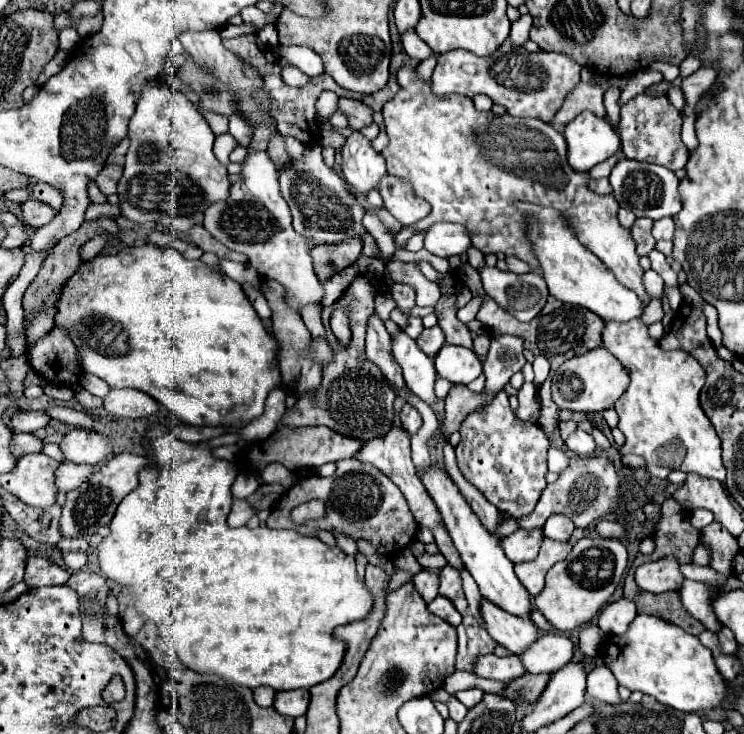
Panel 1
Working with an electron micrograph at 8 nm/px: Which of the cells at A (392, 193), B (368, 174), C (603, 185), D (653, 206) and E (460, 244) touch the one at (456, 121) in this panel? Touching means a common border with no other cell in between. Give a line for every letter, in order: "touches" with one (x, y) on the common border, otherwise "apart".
A: touches (415, 195)
B: touches (385, 161)
C: touches (595, 192)
D: touches (616, 201)
E: touches (453, 222)

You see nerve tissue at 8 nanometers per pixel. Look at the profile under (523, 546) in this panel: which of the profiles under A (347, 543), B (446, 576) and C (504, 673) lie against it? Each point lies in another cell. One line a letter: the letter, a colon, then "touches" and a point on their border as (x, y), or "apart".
A: apart
B: apart
C: apart

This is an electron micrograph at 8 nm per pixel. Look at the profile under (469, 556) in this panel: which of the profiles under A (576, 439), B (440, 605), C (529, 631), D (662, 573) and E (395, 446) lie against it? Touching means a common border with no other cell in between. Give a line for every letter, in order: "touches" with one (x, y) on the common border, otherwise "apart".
A: apart
B: apart
C: touches (504, 610)
D: apart
E: touches (442, 522)

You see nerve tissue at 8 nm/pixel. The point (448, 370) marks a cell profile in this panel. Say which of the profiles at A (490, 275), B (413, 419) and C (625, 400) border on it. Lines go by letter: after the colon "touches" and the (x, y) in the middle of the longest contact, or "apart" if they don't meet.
A: apart
B: apart
C: apart

